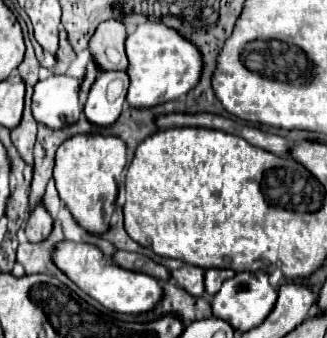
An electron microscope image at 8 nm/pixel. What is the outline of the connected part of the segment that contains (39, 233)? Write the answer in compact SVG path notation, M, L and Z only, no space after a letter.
M41 201L29 211L29 219L25 223L25 235L29 241L45 239L51 233L51 227L53 227L53 217L49 215L49 211Z

